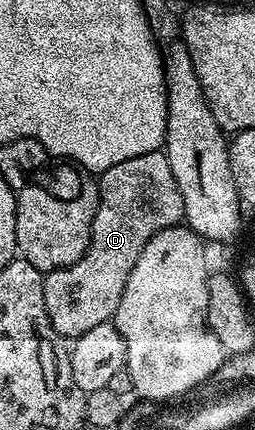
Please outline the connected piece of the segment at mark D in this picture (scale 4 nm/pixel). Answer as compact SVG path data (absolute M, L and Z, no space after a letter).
M163 151L133 155L133 159L116 163L98 174L97 184L99 206L93 215L91 238L85 255L81 255L81 259L69 267L43 274L45 311L49 315L51 329L60 338L74 339L85 335L85 331L90 331L92 327L97 327L97 323L111 321L121 303L121 295L125 295L125 283L133 271L133 263L137 263L137 259L141 259L141 251L145 251L145 243L149 243L157 231L165 231L184 220L181 191L178 190L177 180L170 171L169 159Z

